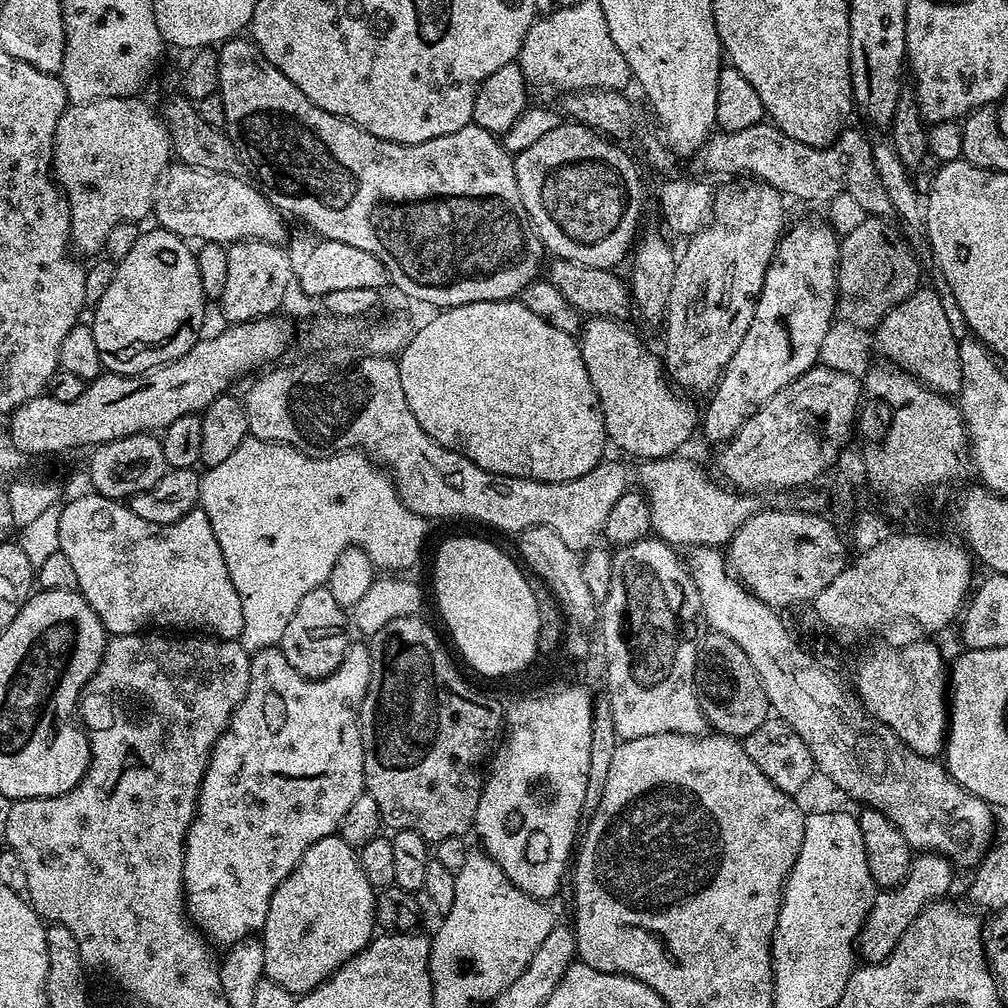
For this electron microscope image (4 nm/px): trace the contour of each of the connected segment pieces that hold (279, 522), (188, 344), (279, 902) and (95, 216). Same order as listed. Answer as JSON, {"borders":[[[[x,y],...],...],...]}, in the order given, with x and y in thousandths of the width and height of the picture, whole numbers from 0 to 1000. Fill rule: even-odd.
{"borders":[[[[249,431],[238,439],[236,446],[232,446],[232,450],[227,450],[221,458],[216,458],[216,462],[205,465],[199,471],[197,503],[201,504],[204,514],[208,514],[208,526],[212,526],[212,534],[216,534],[224,565],[228,569],[228,577],[232,577],[232,585],[236,585],[236,593],[240,597],[240,629],[236,634],[239,641],[248,649],[277,640],[280,629],[284,629],[284,620],[288,613],[292,613],[292,605],[296,605],[296,597],[300,597],[300,593],[304,593],[308,585],[324,580],[327,565],[331,565],[331,557],[335,555],[335,550],[339,550],[339,546],[350,542],[358,544],[374,564],[385,569],[397,569],[400,568],[400,563],[407,563],[416,554],[421,531],[425,528],[424,522],[421,521],[424,520],[422,513],[411,510],[398,498],[396,490],[393,489],[392,479],[362,449],[346,446],[332,448],[329,452],[305,452],[295,444],[257,437]]],[[[151,224],[148,230],[147,227],[140,229],[129,252],[117,259],[112,279],[93,304],[92,310],[95,311],[89,316],[100,362],[108,369],[116,369],[118,373],[132,373],[176,357],[194,342],[199,332],[202,302],[204,295],[200,288],[200,276],[196,276],[196,260],[188,239],[158,224]]],[[[336,827],[309,837],[294,862],[282,872],[276,883],[272,883],[272,891],[268,891],[268,903],[260,922],[262,968],[276,974],[276,978],[284,978],[284,982],[291,986],[312,983],[370,932],[373,891],[374,886],[367,875],[363,875],[363,867],[359,867],[354,842],[348,841]]],[[[138,94],[118,95],[117,97],[101,97],[100,99],[86,99],[83,103],[68,102],[63,108],[62,117],[58,117],[58,125],[54,133],[54,141],[52,142],[52,169],[51,172],[60,188],[63,191],[67,199],[67,207],[69,208],[69,224],[71,232],[69,242],[72,247],[75,246],[79,250],[84,250],[88,256],[94,255],[96,251],[102,247],[105,240],[105,232],[109,232],[109,228],[113,228],[113,224],[117,224],[121,220],[143,220],[148,217],[149,211],[153,206],[156,186],[169,162],[169,156],[172,154],[171,141],[168,139],[167,128],[164,127],[162,118],[146,103],[145,100],[139,99]]]]}

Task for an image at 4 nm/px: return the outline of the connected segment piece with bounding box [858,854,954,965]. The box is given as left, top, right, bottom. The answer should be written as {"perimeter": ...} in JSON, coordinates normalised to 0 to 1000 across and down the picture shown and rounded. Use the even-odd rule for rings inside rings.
{"perimeter":[[[913,847],[904,854],[901,869],[892,880],[870,884],[865,902],[851,926],[851,948],[858,957],[876,956],[881,947],[889,940],[889,936],[899,927],[899,923],[922,897],[932,894],[944,877],[945,858],[936,849]]]}

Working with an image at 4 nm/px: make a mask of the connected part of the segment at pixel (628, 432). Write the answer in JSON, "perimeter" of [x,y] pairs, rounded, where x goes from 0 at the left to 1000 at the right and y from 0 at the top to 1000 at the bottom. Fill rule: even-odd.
{"perimeter":[[[587,315],[578,322],[577,328],[573,333],[573,340],[575,343],[575,350],[577,351],[577,359],[581,359],[581,371],[585,371],[585,379],[589,383],[589,387],[593,391],[593,399],[595,400],[595,406],[599,412],[599,428],[601,430],[602,436],[607,437],[616,444],[619,448],[624,448],[627,452],[635,452],[636,457],[640,456],[655,456],[659,452],[666,452],[668,450],[674,449],[675,444],[683,436],[687,433],[687,428],[691,428],[692,425],[692,405],[686,401],[683,397],[678,397],[673,390],[667,389],[668,382],[665,380],[664,374],[660,370],[660,364],[657,360],[656,354],[651,353],[626,329],[625,326],[619,322],[619,319],[616,319],[611,315]]]}

